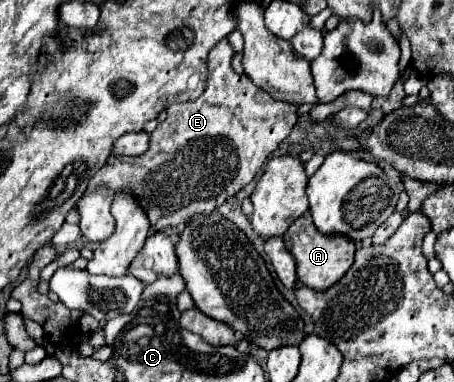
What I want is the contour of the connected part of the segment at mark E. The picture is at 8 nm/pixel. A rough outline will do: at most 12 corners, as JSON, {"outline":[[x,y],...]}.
{"outline":[[231,68],[167,108],[141,156],[109,156],[87,190],[131,190],[151,228],[247,186],[297,122]]}

